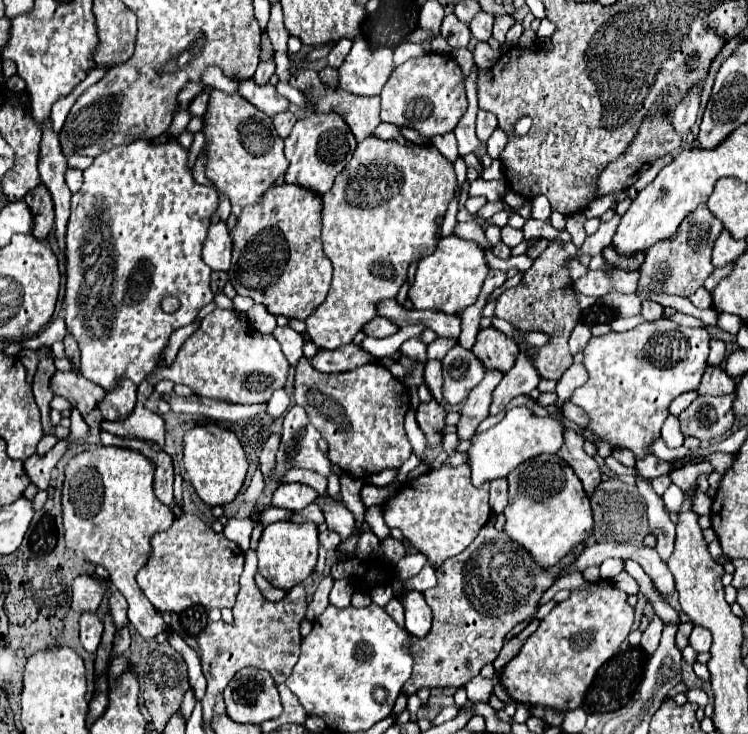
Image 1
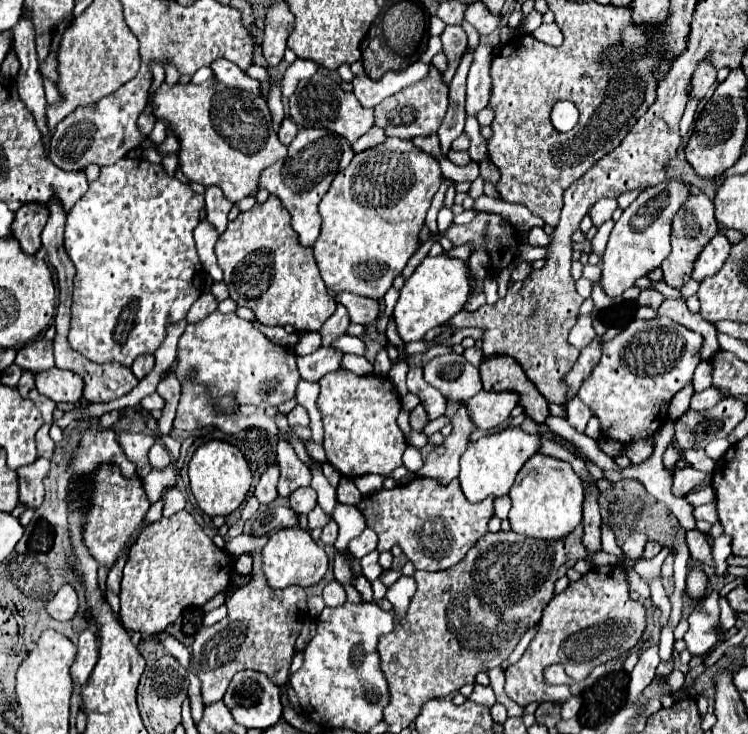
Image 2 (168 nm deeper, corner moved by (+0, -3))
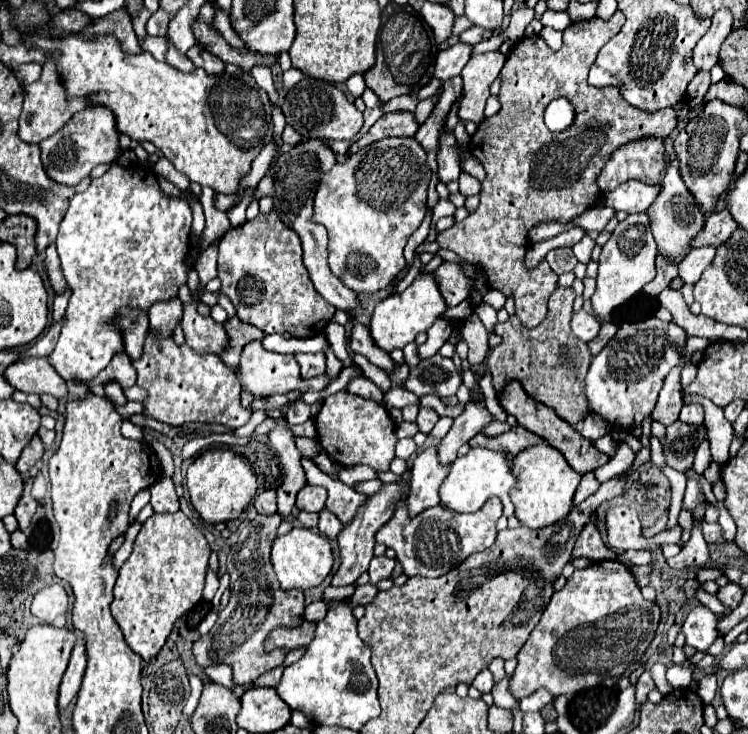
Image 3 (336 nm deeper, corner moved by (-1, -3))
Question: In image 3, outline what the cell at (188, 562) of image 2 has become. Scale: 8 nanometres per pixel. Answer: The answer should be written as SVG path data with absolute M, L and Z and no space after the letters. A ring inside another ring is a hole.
M182 511L152 515L142 523L132 553L118 571L110 609L126 643L144 663L162 649L174 623L202 599L210 553L206 537Z

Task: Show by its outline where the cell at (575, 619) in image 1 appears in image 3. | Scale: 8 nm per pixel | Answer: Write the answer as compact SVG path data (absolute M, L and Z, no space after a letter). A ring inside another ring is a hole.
M598 561L582 571L574 571L568 583L552 595L550 605L546 605L540 617L540 623L534 627L528 641L520 649L516 657L518 665L516 671L510 675L508 691L512 693L512 697L520 701L538 689L546 689L550 693L576 693L594 687L594 679L596 683L600 683L606 677L620 677L630 663L642 659L646 647L654 639L658 621L660 621L658 605L642 597L634 575L624 563Z

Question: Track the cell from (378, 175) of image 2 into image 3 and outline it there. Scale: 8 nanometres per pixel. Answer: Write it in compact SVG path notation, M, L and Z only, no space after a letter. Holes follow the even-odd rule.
M388 137L384 141L376 141L356 151L346 163L338 163L332 173L322 177L320 189L314 197L314 221L328 229L328 265L344 285L356 293L376 293L386 289L402 271L406 265L402 255L406 241L426 217L430 179L432 173L426 163L426 151L414 137Z

